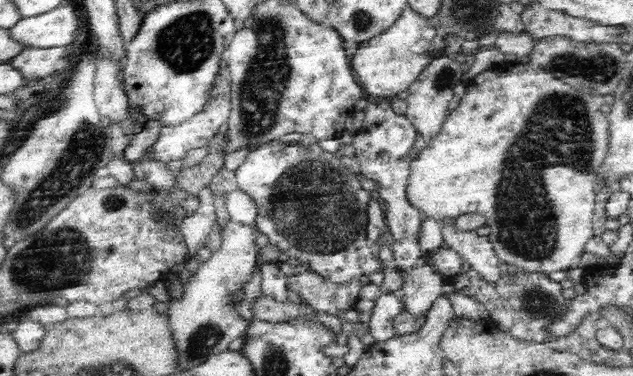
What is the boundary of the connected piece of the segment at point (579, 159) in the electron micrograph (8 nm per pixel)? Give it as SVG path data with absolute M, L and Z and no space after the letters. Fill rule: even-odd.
M504 62L489 71L483 71L475 79L466 84L466 92L460 99L456 109L445 118L443 127L437 137L433 137L428 145L412 160L407 185L407 197L415 208L423 215L435 218L440 222L444 217L458 217L462 213L479 212L485 215L485 224L490 227L488 238L501 262L517 266L530 272L554 274L577 265L577 261L585 252L585 245L594 235L592 234L591 219L594 214L595 170L603 161L604 151L608 145L608 115L599 110L601 100L595 95L557 79L550 71L534 68L529 62Z

